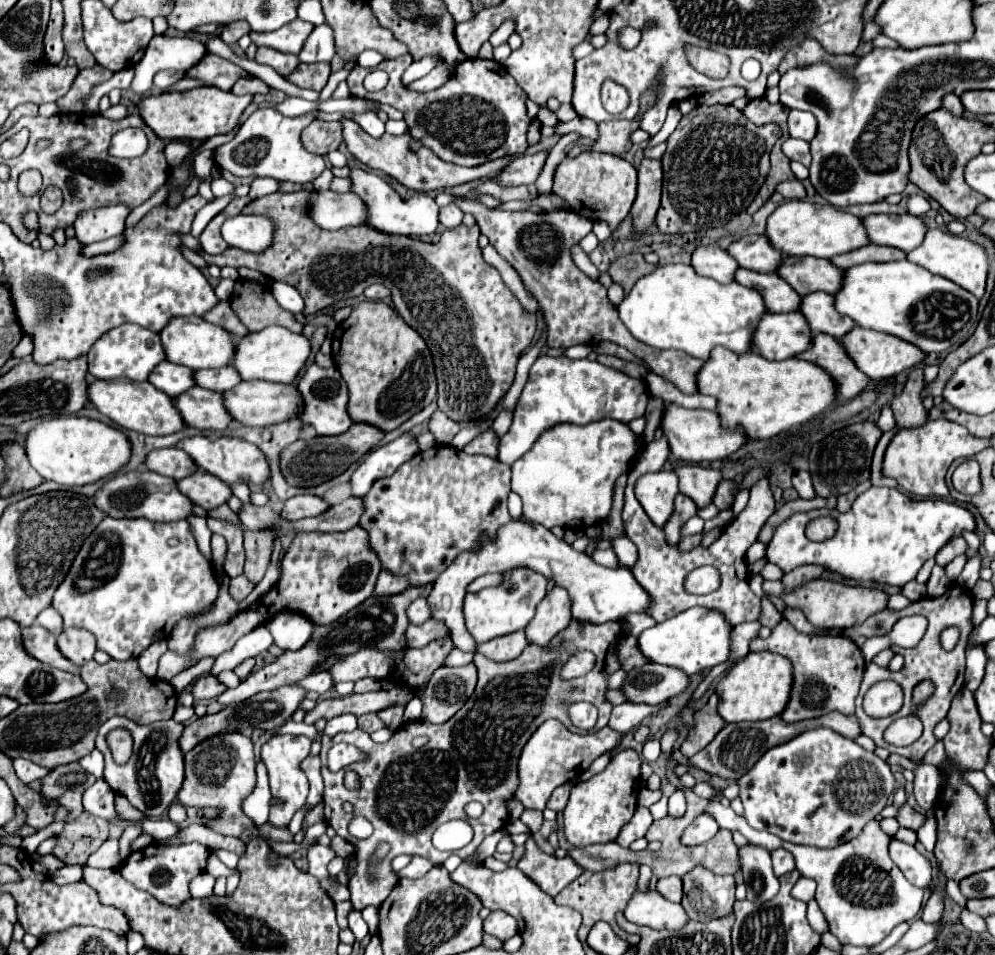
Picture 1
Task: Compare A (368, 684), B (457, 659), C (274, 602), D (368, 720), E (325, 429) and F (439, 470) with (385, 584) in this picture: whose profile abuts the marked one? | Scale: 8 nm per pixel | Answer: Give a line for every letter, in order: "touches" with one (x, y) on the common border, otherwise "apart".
A: apart
B: apart
C: touches (376, 581)
D: apart
E: apart
F: touches (397, 574)

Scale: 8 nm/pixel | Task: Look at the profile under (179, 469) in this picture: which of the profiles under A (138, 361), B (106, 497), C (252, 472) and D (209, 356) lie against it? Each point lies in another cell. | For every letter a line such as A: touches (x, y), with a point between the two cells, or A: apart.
A: apart
B: touches (160, 473)
C: touches (188, 455)
D: apart

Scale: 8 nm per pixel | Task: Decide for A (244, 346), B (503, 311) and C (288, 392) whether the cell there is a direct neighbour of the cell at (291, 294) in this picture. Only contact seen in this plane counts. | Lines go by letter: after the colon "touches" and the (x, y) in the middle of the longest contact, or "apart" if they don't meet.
A: apart
B: touches (296, 289)
C: apart

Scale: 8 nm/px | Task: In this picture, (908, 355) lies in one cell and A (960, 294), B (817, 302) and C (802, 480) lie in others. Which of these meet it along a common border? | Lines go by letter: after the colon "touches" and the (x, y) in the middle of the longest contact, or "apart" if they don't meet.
A: touches (896, 337)
B: touches (848, 332)
C: apart

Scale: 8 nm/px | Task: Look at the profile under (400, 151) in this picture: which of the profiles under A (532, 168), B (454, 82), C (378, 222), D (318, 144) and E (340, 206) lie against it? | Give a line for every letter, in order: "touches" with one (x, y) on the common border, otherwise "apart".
A: touches (505, 169)
B: touches (449, 161)
C: touches (424, 193)
D: touches (341, 131)
E: apart

